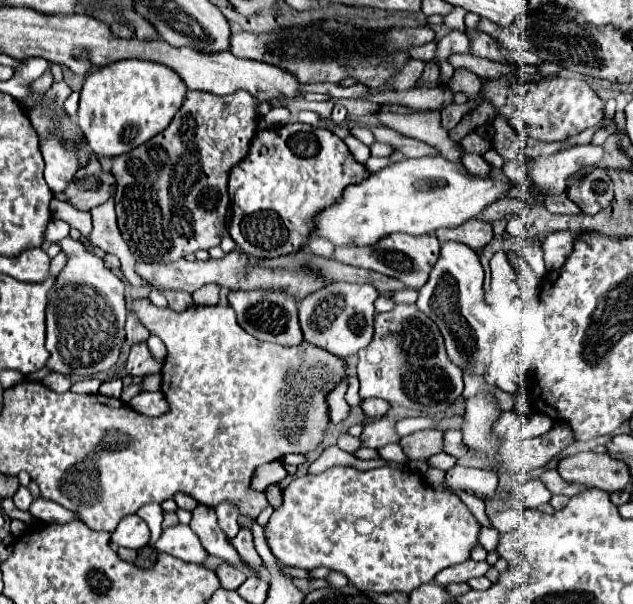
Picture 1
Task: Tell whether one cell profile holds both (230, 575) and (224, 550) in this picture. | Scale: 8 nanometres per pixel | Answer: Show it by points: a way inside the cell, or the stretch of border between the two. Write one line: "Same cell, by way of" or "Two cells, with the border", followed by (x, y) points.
Two cells, with the border (224, 561), (228, 562), (230, 565), (238, 567), (238, 569), (243, 570), (243, 572), (245, 572), (245, 574), (248, 577)

